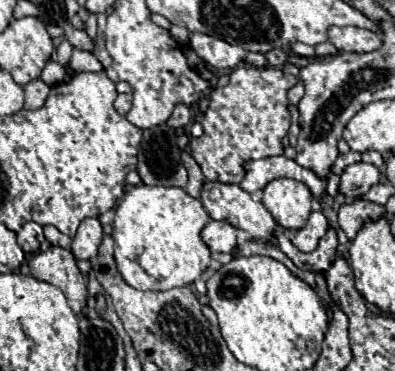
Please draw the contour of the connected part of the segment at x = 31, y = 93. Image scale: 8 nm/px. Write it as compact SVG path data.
M35 79L35 81L27 83L23 89L25 89L25 109L41 109L51 87L45 85L43 81Z

